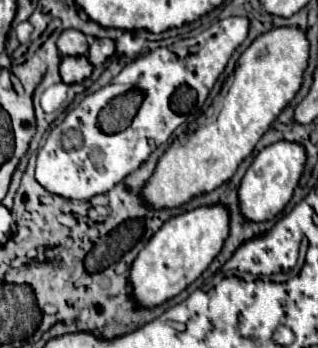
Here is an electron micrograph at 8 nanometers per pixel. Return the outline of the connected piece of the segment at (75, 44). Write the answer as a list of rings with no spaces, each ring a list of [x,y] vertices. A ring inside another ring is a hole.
[[[64,30],[58,38],[58,50],[62,56],[84,56],[88,54],[86,36],[80,30]]]

